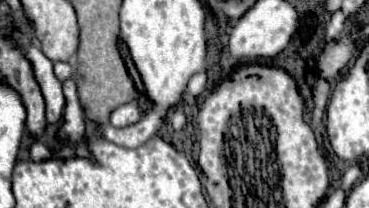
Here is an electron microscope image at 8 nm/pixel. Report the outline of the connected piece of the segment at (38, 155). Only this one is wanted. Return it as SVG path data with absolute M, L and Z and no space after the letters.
M33 141L31 149L29 149L29 157L31 157L31 161L45 161L45 159L51 159L53 155L41 141Z

